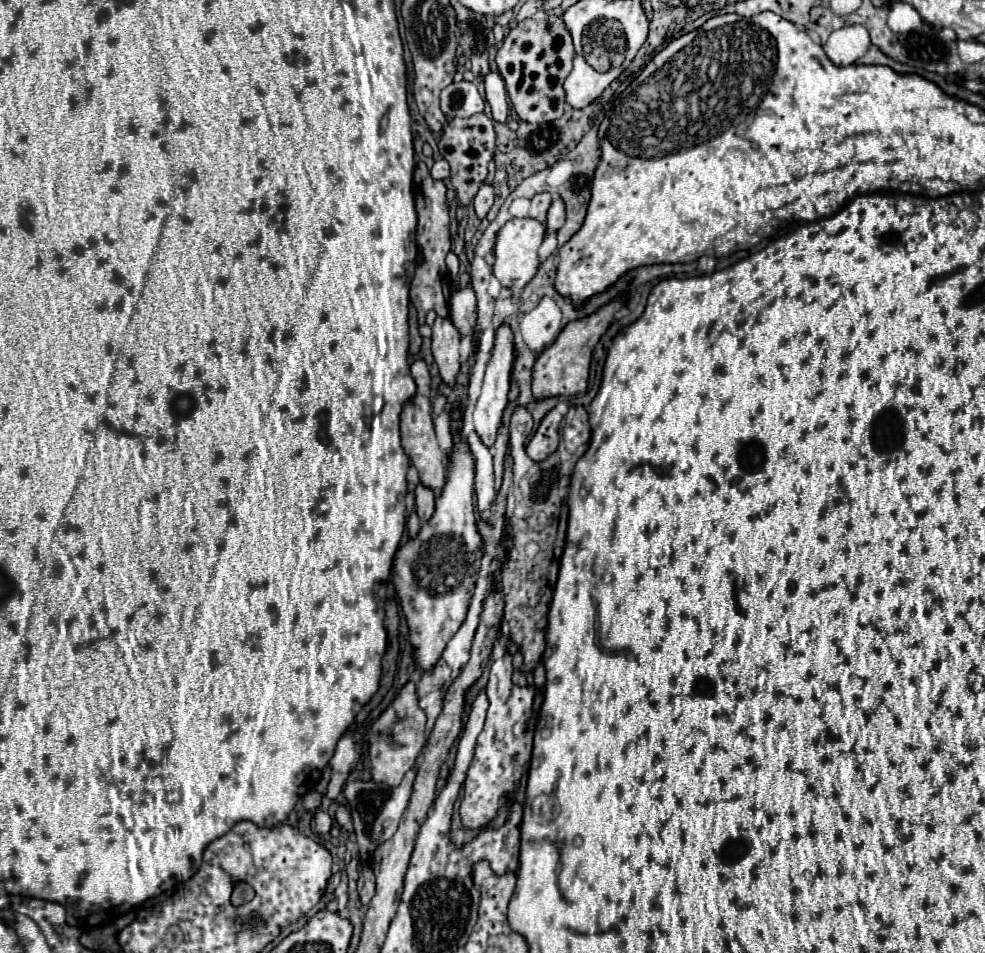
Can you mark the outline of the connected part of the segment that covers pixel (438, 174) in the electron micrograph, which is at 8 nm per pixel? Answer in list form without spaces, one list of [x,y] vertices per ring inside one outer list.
[[[439,159],[439,161],[435,161],[435,165],[431,167],[431,177],[433,179],[447,179],[449,177],[449,163],[445,161],[445,159]]]

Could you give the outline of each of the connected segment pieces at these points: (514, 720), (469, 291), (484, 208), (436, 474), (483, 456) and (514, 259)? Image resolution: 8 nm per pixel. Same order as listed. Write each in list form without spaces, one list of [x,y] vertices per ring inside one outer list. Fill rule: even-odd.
[[[505,653],[491,665],[489,683],[487,683],[487,719],[485,727],[477,737],[475,755],[467,769],[467,779],[463,783],[463,799],[461,799],[461,819],[467,829],[485,827],[495,815],[497,809],[507,803],[507,793],[519,787],[519,781],[527,769],[533,747],[533,697],[537,693],[535,687],[515,687],[513,685],[513,663],[511,655]]]
[[[461,287],[451,299],[449,299],[449,315],[461,335],[469,335],[475,327],[477,321],[477,303],[475,303],[475,293],[473,287]]]
[[[481,183],[475,199],[473,199],[473,207],[475,207],[475,213],[479,219],[483,219],[487,215],[487,211],[491,209],[493,205],[493,197],[495,197],[495,189],[489,185],[489,183]]]
[[[417,359],[411,365],[411,375],[415,379],[415,383],[417,383],[417,391],[403,405],[403,413],[401,413],[401,441],[403,441],[403,449],[411,457],[411,463],[417,467],[421,483],[431,487],[433,491],[441,491],[443,485],[445,485],[445,467],[443,467],[443,453],[439,449],[439,443],[437,443],[437,437],[435,437],[435,431],[433,431],[431,397],[429,397],[429,381],[431,379],[429,379],[429,369],[427,369],[423,359]]]
[[[465,417],[463,427],[465,439],[471,447],[471,453],[475,457],[475,493],[477,493],[477,505],[483,519],[489,515],[489,505],[495,499],[495,483],[493,483],[493,461],[489,447],[479,439],[479,435],[473,429],[473,419]]]
[[[531,217],[511,219],[501,227],[501,231],[497,233],[497,241],[495,241],[497,261],[493,265],[493,275],[499,279],[499,283],[503,287],[523,289],[535,277],[535,273],[537,273],[537,269],[541,265],[537,249],[543,243],[545,231],[547,231],[545,223],[539,223],[537,219],[531,219]]]

